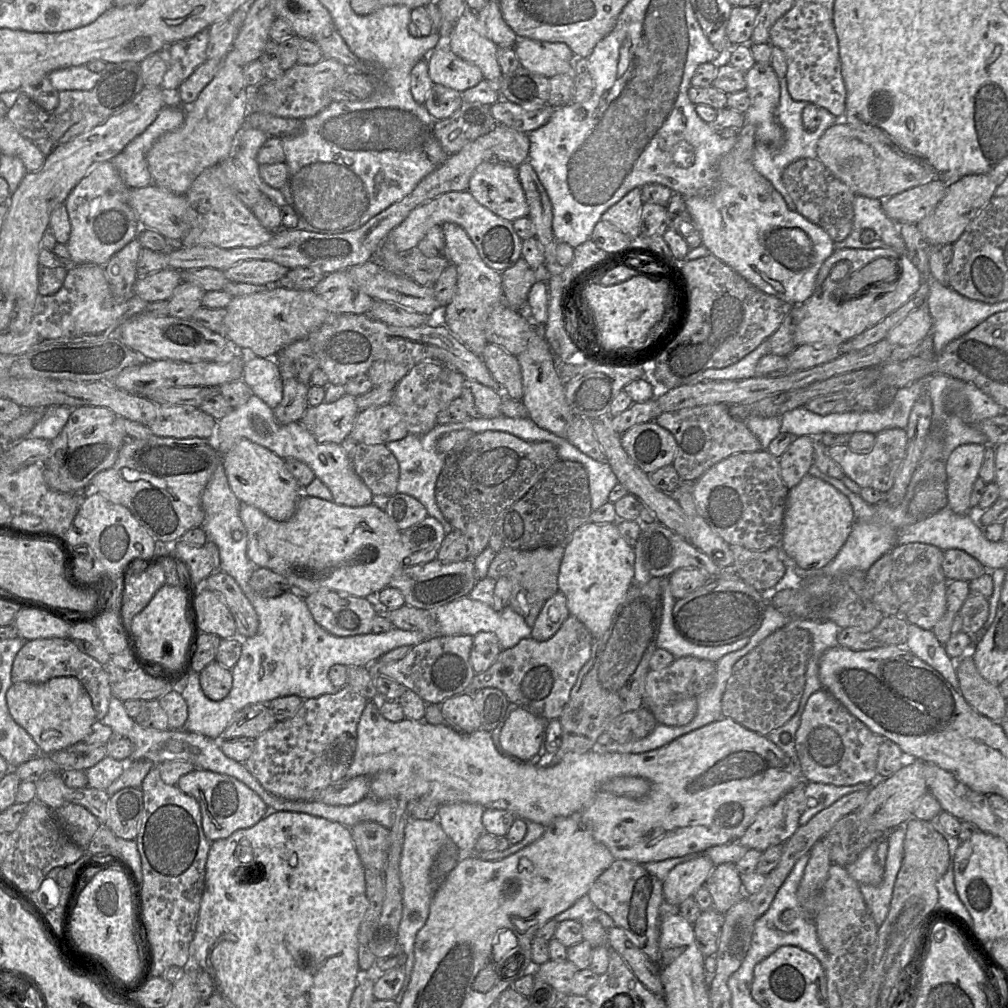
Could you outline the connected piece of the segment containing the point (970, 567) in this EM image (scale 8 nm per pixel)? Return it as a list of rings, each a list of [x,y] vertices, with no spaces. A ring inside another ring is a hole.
[[[959,549],[944,551],[942,570],[948,581],[970,582],[988,571],[978,560]]]

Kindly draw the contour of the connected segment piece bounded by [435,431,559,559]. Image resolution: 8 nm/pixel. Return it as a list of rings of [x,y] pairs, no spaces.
[[[485,431],[445,456],[438,476],[435,498],[439,509],[467,539],[469,558],[475,559],[489,546],[492,528],[499,516],[520,500],[537,480],[559,460],[551,442],[529,442],[501,431]]]

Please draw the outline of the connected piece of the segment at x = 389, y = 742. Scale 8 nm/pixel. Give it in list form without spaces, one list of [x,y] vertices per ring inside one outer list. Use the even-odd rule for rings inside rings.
[[[381,697],[379,701],[369,700],[362,712],[357,726],[357,747],[353,761],[345,777],[366,776],[370,779],[369,796],[377,800],[396,800],[399,796],[412,796],[416,800],[436,800],[441,805],[449,803],[474,803],[480,804],[485,809],[502,809],[513,812],[517,818],[532,821],[547,827],[558,817],[567,817],[574,813],[580,813],[583,822],[590,829],[594,838],[605,845],[615,860],[630,860],[640,864],[652,861],[662,861],[669,858],[682,857],[691,853],[703,853],[707,849],[738,841],[754,822],[757,813],[766,806],[777,802],[782,796],[805,781],[798,767],[778,746],[772,743],[766,736],[749,730],[731,718],[722,717],[719,720],[685,734],[669,744],[639,754],[634,753],[598,753],[590,750],[584,753],[575,753],[566,756],[560,763],[554,766],[532,765],[514,761],[509,754],[504,753],[497,747],[491,737],[491,732],[478,729],[472,733],[456,731],[444,725],[432,725],[425,721],[416,721],[404,718],[399,722],[385,719],[379,712]],[[615,777],[641,777],[651,784],[650,792],[641,798],[628,798],[618,796],[603,789],[606,782]]]

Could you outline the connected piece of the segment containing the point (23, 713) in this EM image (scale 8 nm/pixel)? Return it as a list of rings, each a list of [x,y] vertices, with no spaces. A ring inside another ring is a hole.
[[[73,676],[55,677],[44,683],[13,683],[6,694],[14,721],[33,738],[43,754],[51,754],[82,742],[96,721],[91,698]]]

